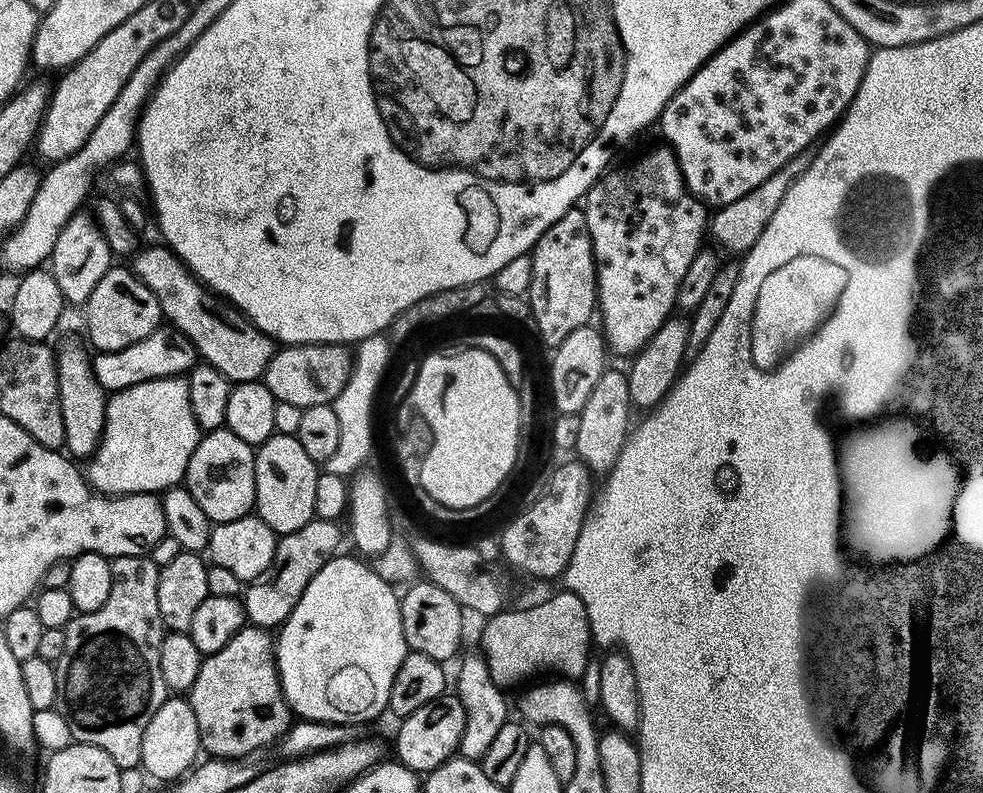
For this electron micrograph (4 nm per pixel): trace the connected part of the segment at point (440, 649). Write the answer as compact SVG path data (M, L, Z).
M427 578L421 581L421 584L409 583L405 587L409 588L400 596L402 634L411 651L426 654L426 658L448 662L460 648L460 639L464 636L466 612L449 592L442 590L442 586L432 583Z

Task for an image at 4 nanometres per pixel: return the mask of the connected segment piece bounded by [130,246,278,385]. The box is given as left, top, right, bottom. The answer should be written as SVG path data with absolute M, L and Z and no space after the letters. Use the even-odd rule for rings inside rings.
M167 246L141 247L131 257L132 272L158 298L160 315L171 327L178 329L196 347L197 357L216 371L220 371L233 385L260 380L277 345L262 330L250 323L237 308L216 293L208 291L184 263Z

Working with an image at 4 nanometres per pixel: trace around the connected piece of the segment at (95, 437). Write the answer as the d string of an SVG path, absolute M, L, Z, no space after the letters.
M68 344L64 349L56 352L58 398L62 410L64 448L67 455L72 458L77 458L76 456L90 458L94 455L104 433L106 406L108 405L108 396L92 369L92 356L89 349L84 348L79 348L76 344Z

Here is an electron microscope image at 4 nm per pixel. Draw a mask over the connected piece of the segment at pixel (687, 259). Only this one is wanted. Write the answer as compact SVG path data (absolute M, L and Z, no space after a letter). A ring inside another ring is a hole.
M667 146L661 148L652 148L633 168L620 168L617 172L609 171L607 175L596 181L592 188L588 191L588 195L582 201L582 211L586 218L586 226L590 234L590 242L592 243L592 253L596 259L596 298L598 301L598 320L602 325L604 334L604 343L613 353L616 352L625 358L631 358L646 346L646 342L650 342L650 338L654 338L654 334L666 323L673 315L676 308L676 299L678 298L678 290L682 286L682 278L686 278L686 270L690 270L690 262L694 262L694 258L702 251L704 238L709 231L710 212L703 200L697 200L695 196L689 194L684 186L684 175L680 172L680 164L676 160L676 155L672 153L672 149Z

